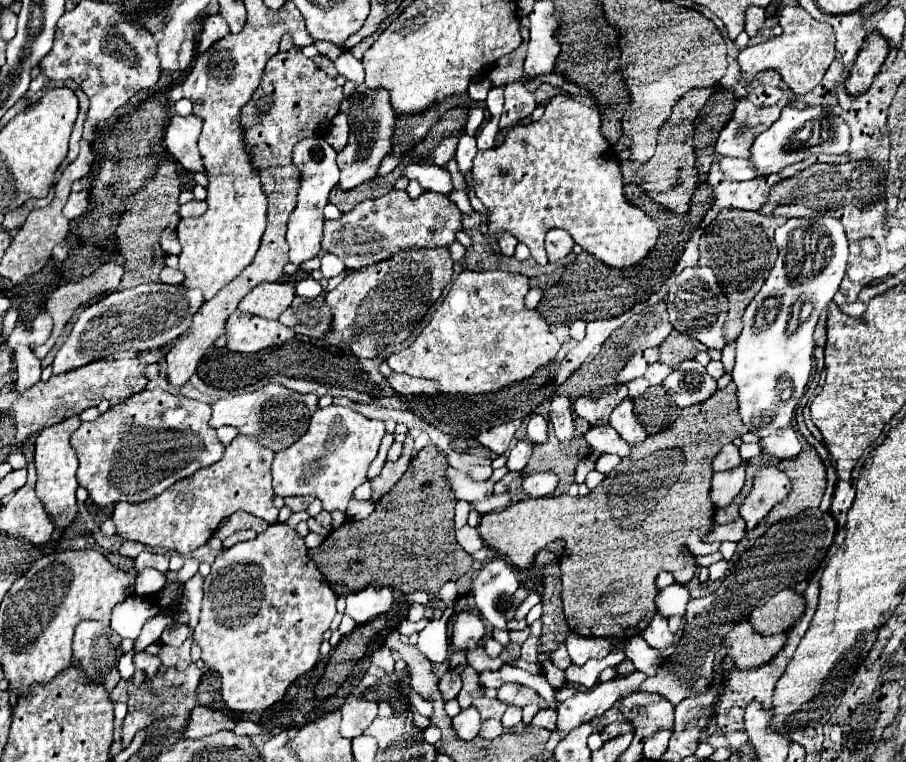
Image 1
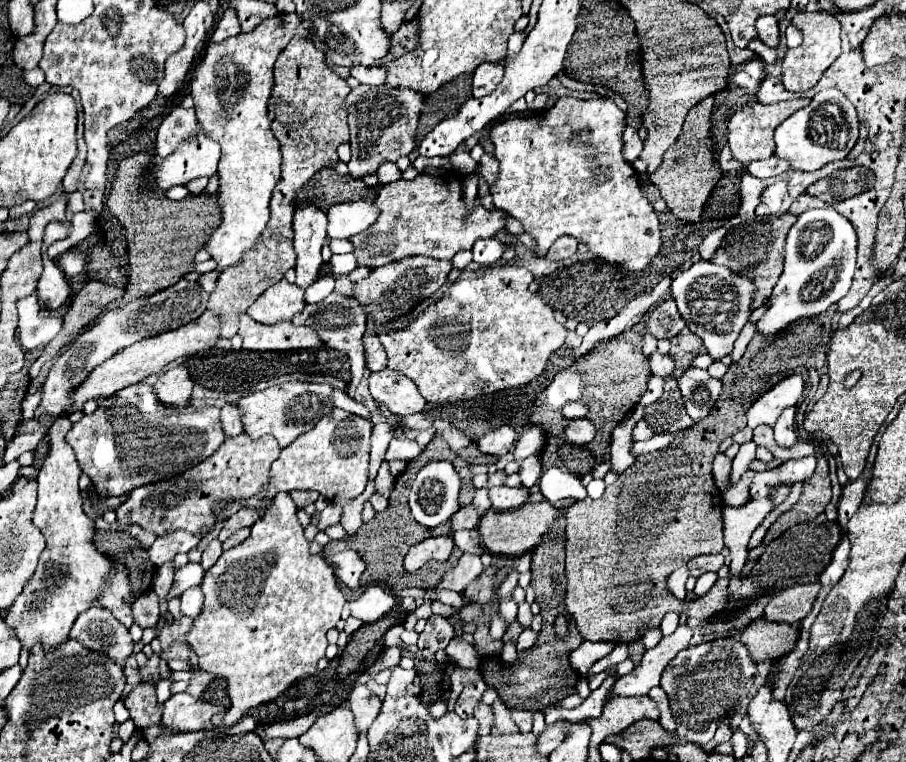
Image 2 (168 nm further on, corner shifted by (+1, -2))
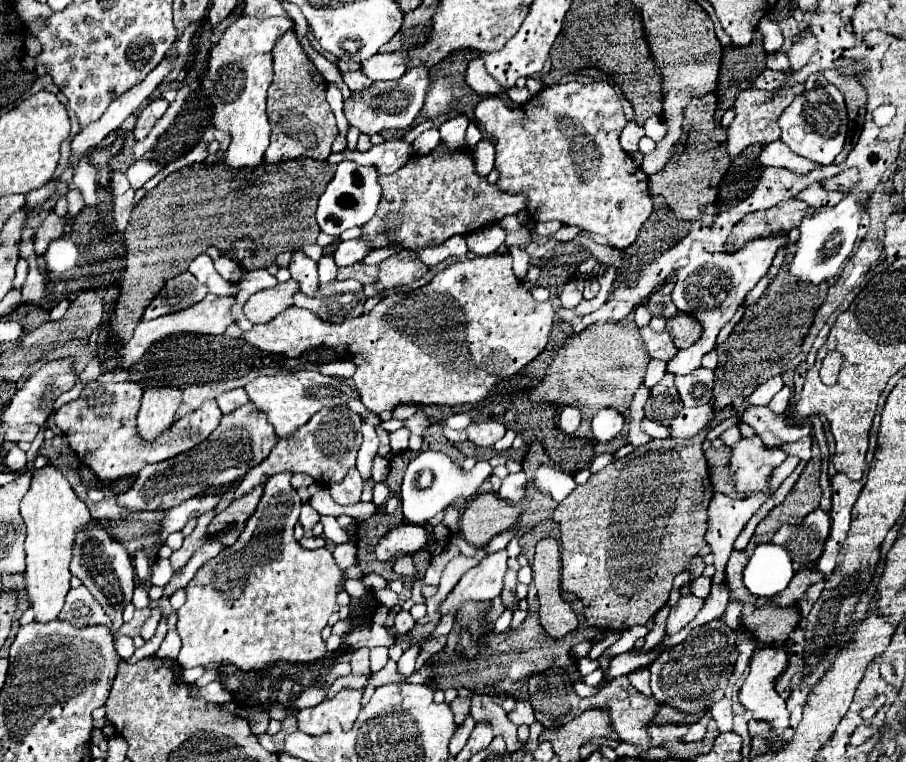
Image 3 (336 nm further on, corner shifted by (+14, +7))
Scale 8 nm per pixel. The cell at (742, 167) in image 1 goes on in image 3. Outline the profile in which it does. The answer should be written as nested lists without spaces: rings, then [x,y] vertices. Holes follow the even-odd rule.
[[[775,140],[773,144],[767,144],[759,156],[761,166],[785,166],[789,170],[795,170],[797,174],[807,174],[813,170],[817,164],[793,154],[785,144]]]

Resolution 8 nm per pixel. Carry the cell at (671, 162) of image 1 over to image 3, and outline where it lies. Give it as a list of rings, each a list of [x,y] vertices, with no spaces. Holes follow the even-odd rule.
[[[713,92],[689,102],[683,116],[683,134],[675,146],[673,158],[669,158],[661,172],[649,178],[649,192],[653,196],[663,196],[679,220],[701,220],[703,212],[713,212],[713,218],[717,216],[717,186],[727,172],[731,158],[727,154],[727,134],[713,122],[715,102],[717,96]]]

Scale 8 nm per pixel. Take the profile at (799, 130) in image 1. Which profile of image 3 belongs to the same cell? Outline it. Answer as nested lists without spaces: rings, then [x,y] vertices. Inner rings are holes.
[[[825,78],[821,82],[813,80],[807,84],[807,90],[785,108],[785,114],[781,114],[777,122],[781,126],[781,142],[785,142],[795,154],[815,164],[831,164],[841,152],[847,136],[847,108],[843,94]]]

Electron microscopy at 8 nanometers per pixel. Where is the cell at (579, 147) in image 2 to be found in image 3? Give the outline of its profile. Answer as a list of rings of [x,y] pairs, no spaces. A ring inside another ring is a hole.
[[[609,82],[557,84],[545,88],[519,108],[507,108],[501,98],[491,96],[477,104],[475,118],[495,142],[495,170],[499,172],[497,186],[509,194],[525,196],[525,212],[529,220],[559,220],[565,226],[577,226],[585,232],[603,236],[607,244],[617,250],[625,250],[635,242],[643,222],[653,210],[653,202],[647,188],[647,176],[619,146],[619,132],[627,120]]]

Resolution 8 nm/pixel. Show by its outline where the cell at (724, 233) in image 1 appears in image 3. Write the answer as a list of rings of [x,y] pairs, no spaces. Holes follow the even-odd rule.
[[[793,198],[769,210],[747,214],[741,222],[733,226],[729,240],[725,244],[725,250],[737,252],[741,246],[745,246],[753,238],[761,238],[765,234],[775,234],[775,232],[789,232],[791,228],[801,224],[801,218],[809,212],[813,212],[811,206]]]

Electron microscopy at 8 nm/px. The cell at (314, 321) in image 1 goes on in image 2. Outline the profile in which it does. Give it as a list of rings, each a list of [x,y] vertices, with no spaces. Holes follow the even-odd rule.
[[[330,293],[324,301],[320,301],[320,309],[318,313],[312,317],[312,321],[308,321],[306,315],[298,313],[292,319],[296,325],[310,325],[320,339],[330,347],[330,349],[338,349],[342,353],[346,353],[350,357],[350,365],[352,365],[352,381],[350,381],[350,393],[354,393],[354,389],[360,385],[366,365],[364,365],[364,353],[362,353],[362,335],[366,329],[366,313],[364,307],[348,295],[340,295],[340,293]]]

